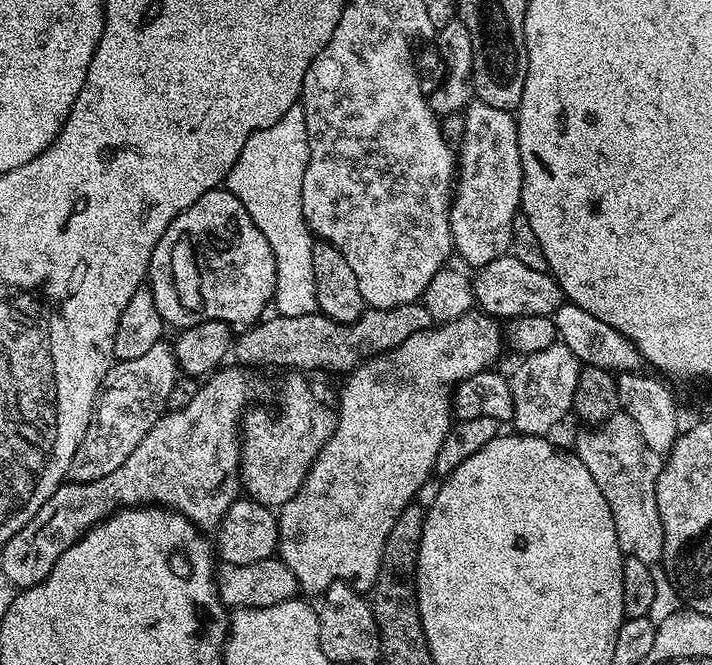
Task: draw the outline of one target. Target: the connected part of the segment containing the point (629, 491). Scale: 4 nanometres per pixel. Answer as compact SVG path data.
M618 411L609 416L603 424L589 427L589 432L580 432L576 436L574 451L590 470L590 478L602 490L606 506L614 518L618 534L618 546L625 557L633 556L648 565L657 563L664 554L664 535L662 522L656 505L656 482L660 473L662 456L642 438L632 416Z

